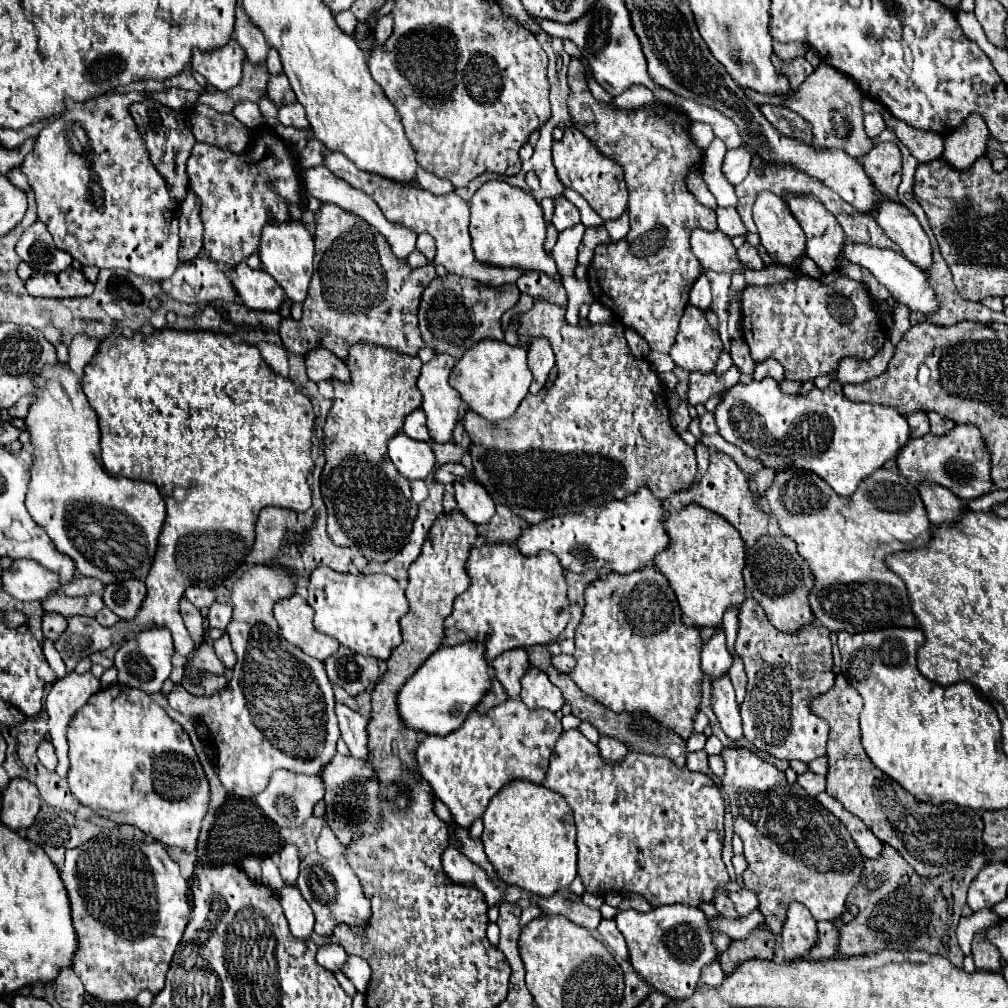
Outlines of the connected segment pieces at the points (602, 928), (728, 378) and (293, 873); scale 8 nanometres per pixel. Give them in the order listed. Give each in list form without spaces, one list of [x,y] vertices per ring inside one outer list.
[[[602,919],[600,925],[598,925],[598,933],[604,939],[604,943],[608,947],[612,947],[612,951],[616,955],[620,955],[622,959],[628,959],[628,949],[626,949],[626,943],[624,943],[624,937],[622,937],[622,933],[618,931],[618,927],[612,919]]]
[[[734,365],[722,376],[717,376],[714,372],[708,373],[708,375],[692,373],[689,375],[686,405],[696,407],[700,403],[706,403],[712,395],[732,389],[732,385],[738,385],[740,381],[742,381],[742,375],[738,373],[738,369]]]
[[[286,845],[280,853],[280,873],[282,873],[282,879],[284,883],[288,885],[296,885],[296,877],[298,877],[298,865],[300,865],[300,855],[298,855],[298,849],[294,845]]]

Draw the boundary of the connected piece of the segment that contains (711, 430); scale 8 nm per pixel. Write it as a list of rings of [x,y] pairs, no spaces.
[[[706,413],[700,417],[700,429],[704,435],[714,435],[716,431],[716,421],[714,421],[714,413]]]

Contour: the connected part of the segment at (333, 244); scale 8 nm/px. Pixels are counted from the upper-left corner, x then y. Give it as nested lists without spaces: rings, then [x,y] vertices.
[[[328,203],[316,211],[314,241],[314,277],[304,301],[304,315],[300,321],[282,319],[280,325],[284,349],[306,355],[310,349],[324,347],[346,361],[350,345],[366,341],[402,355],[418,355],[424,341],[416,313],[424,285],[436,277],[434,265],[428,263],[420,269],[410,269],[406,261],[394,257],[380,231],[372,229],[360,217],[352,217],[352,213]]]

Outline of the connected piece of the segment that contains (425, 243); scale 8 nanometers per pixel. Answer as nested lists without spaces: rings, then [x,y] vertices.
[[[418,235],[418,241],[416,241],[416,249],[420,253],[424,253],[424,257],[428,257],[428,261],[434,259],[434,253],[436,253],[436,245],[434,245],[434,239],[430,235]]]

